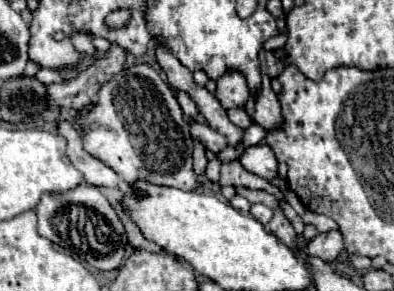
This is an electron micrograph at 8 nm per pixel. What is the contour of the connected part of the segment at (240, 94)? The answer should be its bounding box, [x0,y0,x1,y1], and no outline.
[216,72,250,110]

